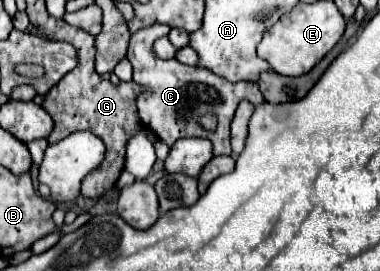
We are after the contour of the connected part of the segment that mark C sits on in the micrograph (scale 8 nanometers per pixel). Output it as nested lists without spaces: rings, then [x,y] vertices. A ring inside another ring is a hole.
[[[156,23],[136,31],[130,39],[126,59],[134,67],[134,83],[140,83],[150,89],[150,93],[140,93],[136,97],[136,107],[138,107],[142,125],[148,131],[156,133],[156,137],[166,145],[174,145],[174,141],[182,137],[206,137],[214,145],[214,155],[230,155],[230,123],[238,103],[242,99],[264,101],[262,93],[258,91],[256,83],[248,83],[248,81],[230,83],[204,67],[188,67],[176,59],[162,61],[154,53],[154,41],[169,32],[168,25]],[[206,111],[212,111],[218,115],[218,129],[214,133],[198,127],[198,117],[204,115]]]

